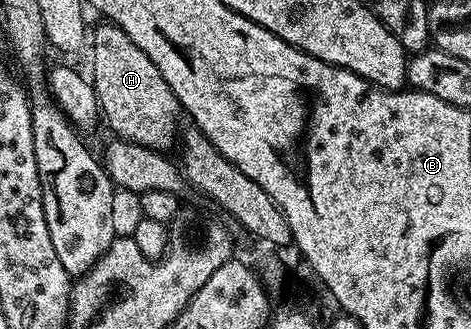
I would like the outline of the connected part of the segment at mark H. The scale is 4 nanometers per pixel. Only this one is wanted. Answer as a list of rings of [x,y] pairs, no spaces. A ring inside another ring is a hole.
[[[105,20],[99,23],[92,30],[92,81],[98,94],[101,117],[114,129],[113,133],[117,137],[147,146],[149,150],[169,151],[173,142],[175,145],[180,130],[180,107],[172,88],[164,84],[164,76],[160,76],[156,64],[152,64],[152,60],[148,60],[148,56],[144,56],[144,52],[140,52],[140,48],[136,48],[128,36],[124,36],[120,27]]]

